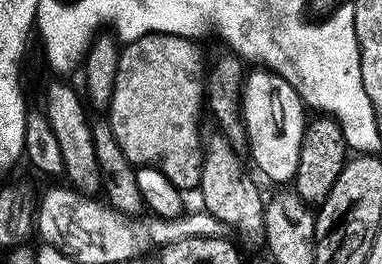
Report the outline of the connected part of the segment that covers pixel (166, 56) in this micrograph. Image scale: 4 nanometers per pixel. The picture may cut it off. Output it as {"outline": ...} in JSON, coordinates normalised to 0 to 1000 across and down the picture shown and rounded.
{"outline":[[[395,129],[330,167],[317,193],[312,284],[301,299],[296,398],[280,420],[312,557],[351,633],[403,640],[458,712],[524,720],[531,678],[537,553],[526,511],[526,413],[542,398],[542,231],[526,220],[526,170],[513,152],[448,129]]]}

